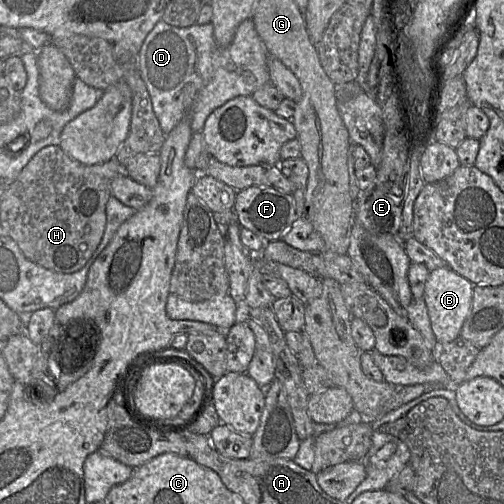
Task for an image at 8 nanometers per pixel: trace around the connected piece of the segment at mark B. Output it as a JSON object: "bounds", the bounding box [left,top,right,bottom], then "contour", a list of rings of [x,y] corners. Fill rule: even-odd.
{"bounds":[423,266,474,343],"contour":[[[449,266],[430,271],[425,283],[423,298],[430,317],[431,327],[438,343],[448,343],[460,336],[462,326],[470,314],[474,284]]]}

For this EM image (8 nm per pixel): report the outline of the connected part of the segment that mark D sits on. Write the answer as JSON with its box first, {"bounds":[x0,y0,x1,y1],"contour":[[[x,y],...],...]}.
{"bounds":[138,19,271,135],"contour":[[[162,19],[156,23],[153,29],[146,36],[138,54],[138,70],[141,78],[146,84],[148,93],[151,98],[154,113],[160,123],[161,129],[165,135],[169,134],[184,118],[189,118],[192,132],[202,132],[208,116],[217,108],[224,105],[227,101],[238,96],[251,96],[260,86],[271,82],[268,70],[269,53],[265,44],[258,35],[252,19],[242,21],[235,32],[233,41],[227,47],[220,47],[214,38],[214,28],[212,23],[203,25],[194,24],[189,27],[181,28],[167,24]]]}

